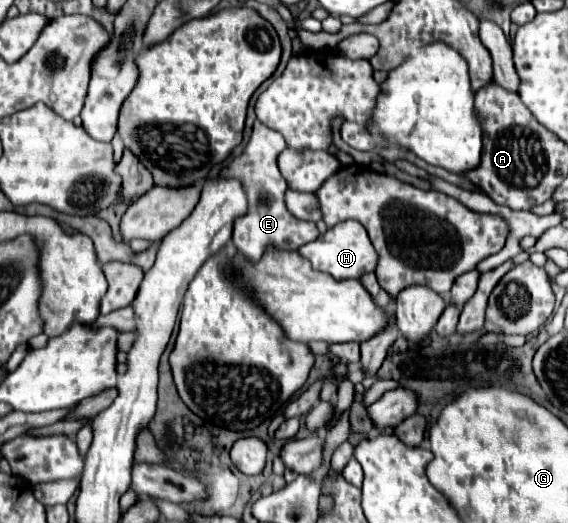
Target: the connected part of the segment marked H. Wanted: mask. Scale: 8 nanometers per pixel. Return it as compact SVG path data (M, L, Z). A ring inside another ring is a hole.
M344 221L328 229L316 241L310 241L298 249L298 253L312 263L312 269L332 275L334 279L360 279L362 273L374 271L376 251L368 239L366 229L358 221Z

